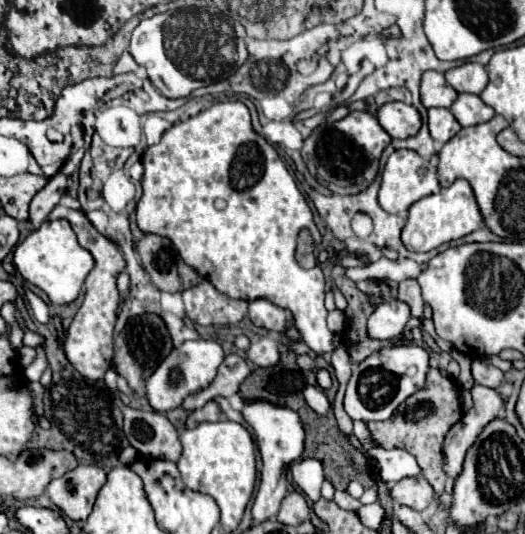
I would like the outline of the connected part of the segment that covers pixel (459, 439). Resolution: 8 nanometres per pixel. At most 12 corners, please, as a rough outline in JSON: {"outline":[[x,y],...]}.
{"outline":[[475,384],[473,408],[445,438],[445,472],[455,480],[477,434],[497,418],[503,400]]}

